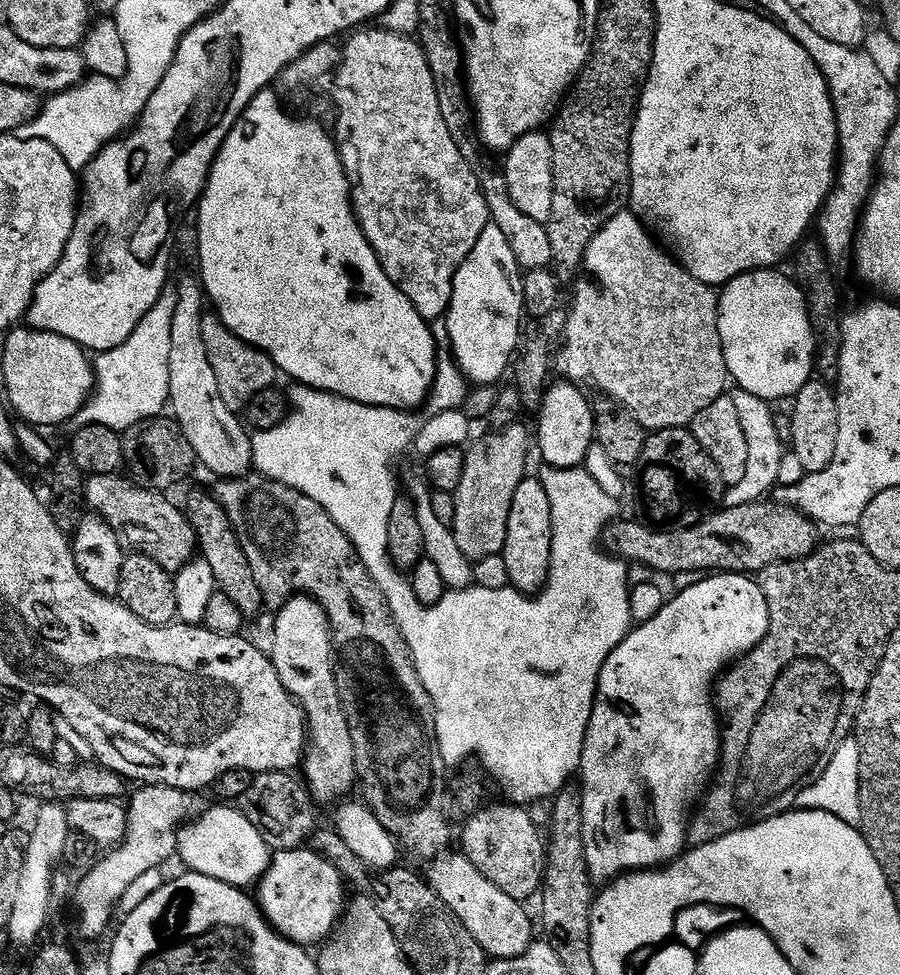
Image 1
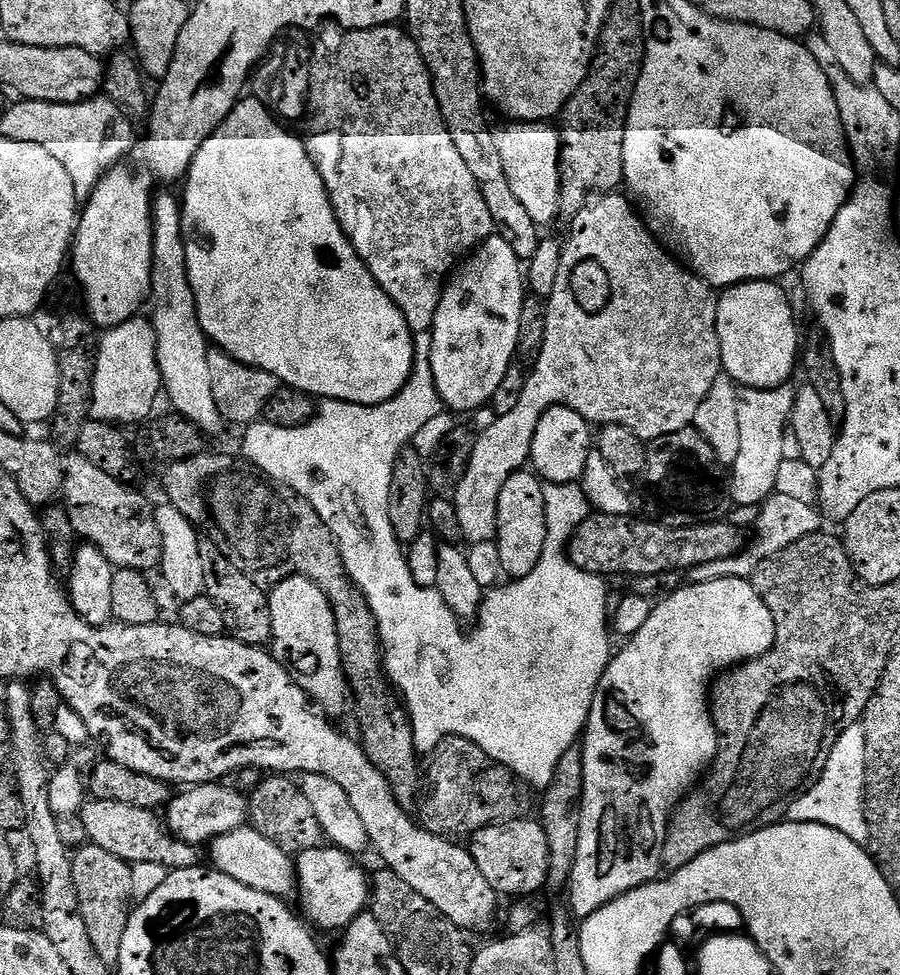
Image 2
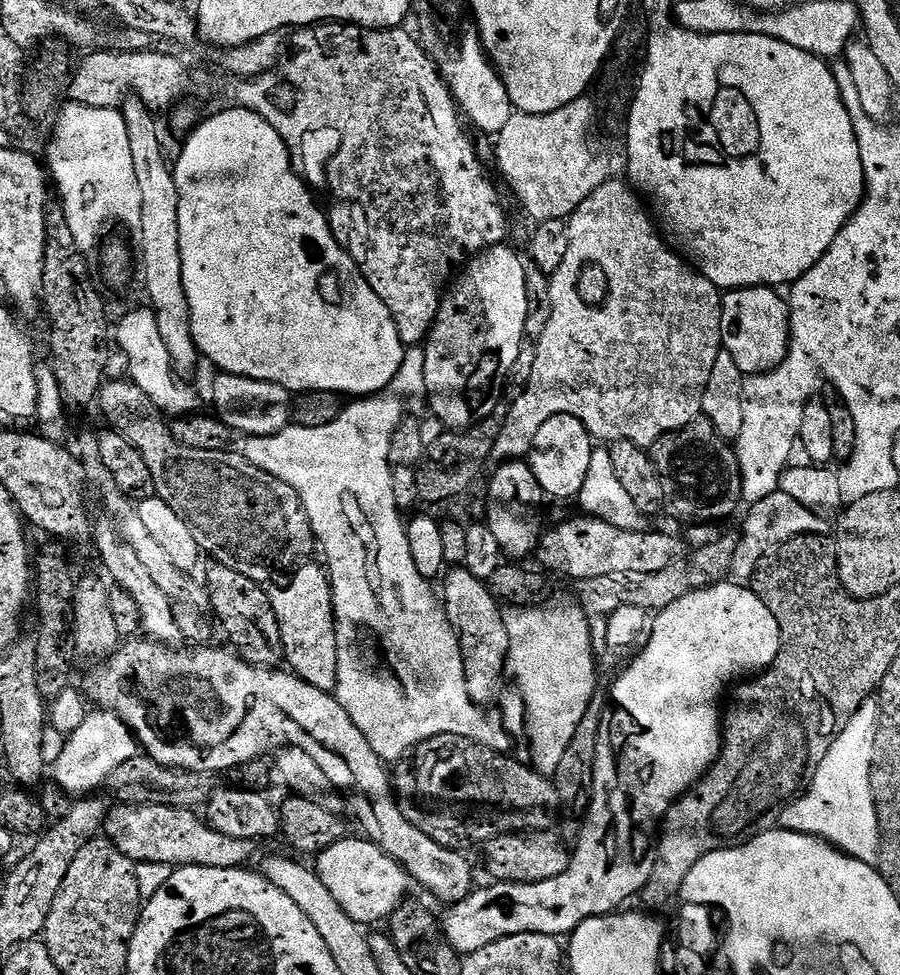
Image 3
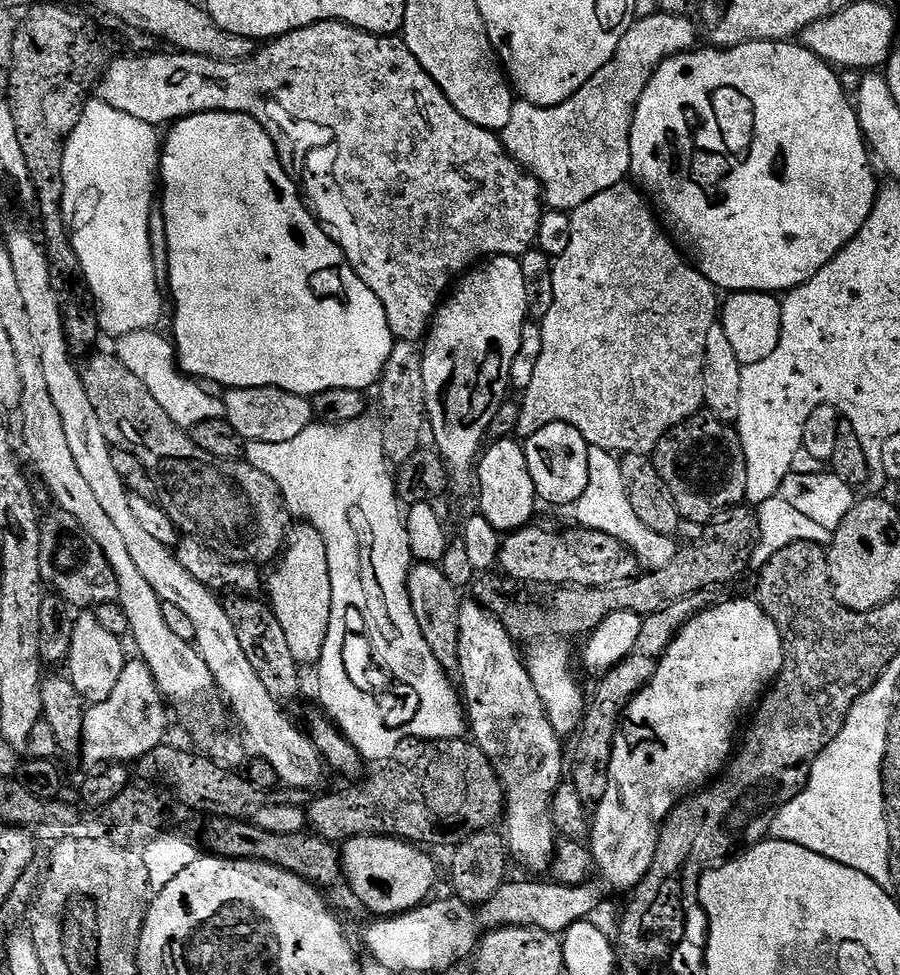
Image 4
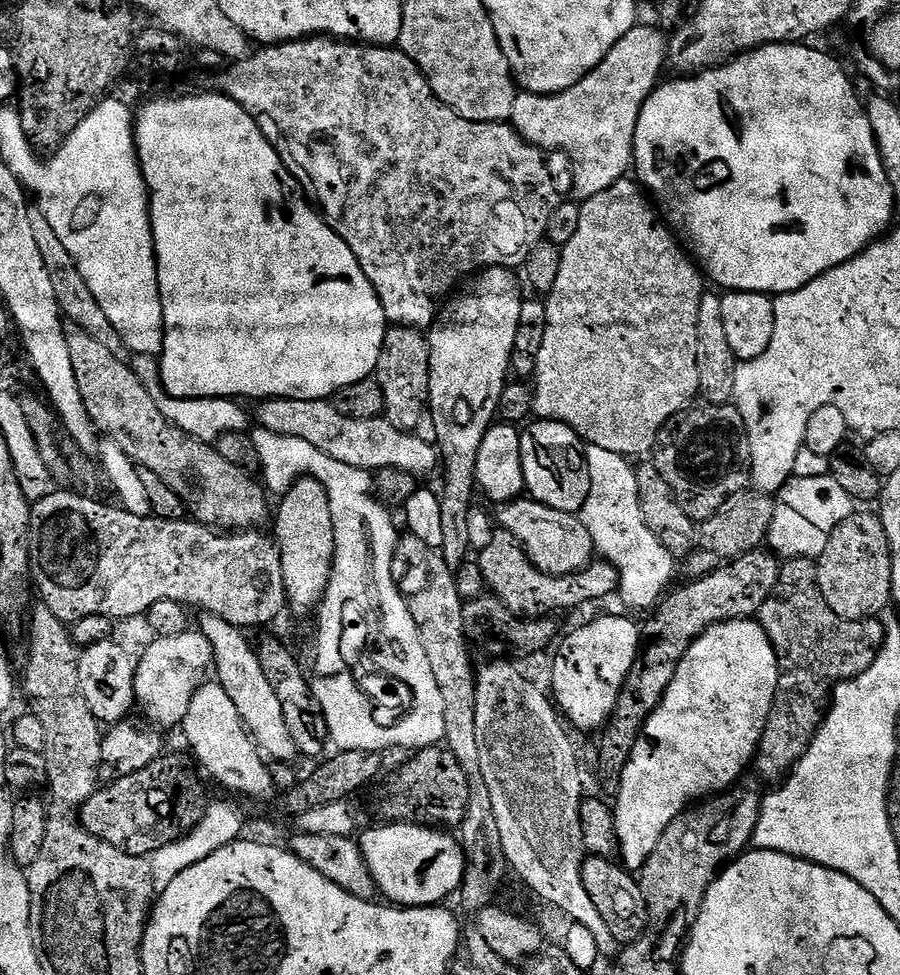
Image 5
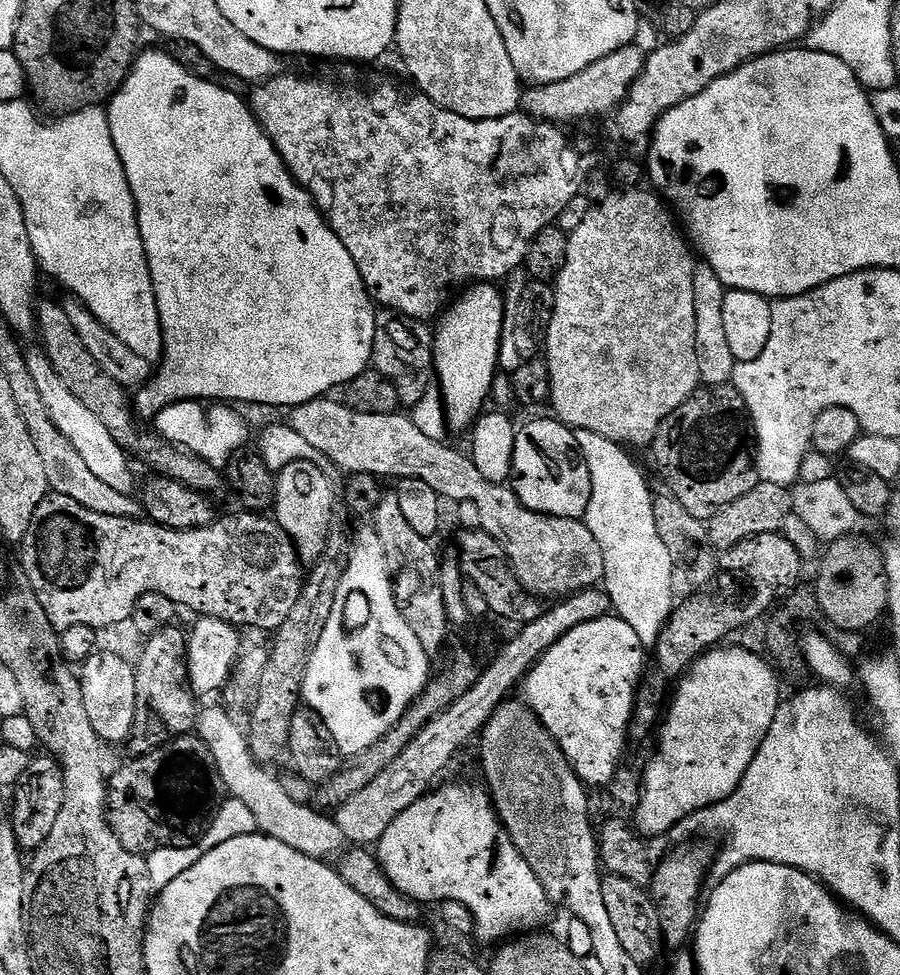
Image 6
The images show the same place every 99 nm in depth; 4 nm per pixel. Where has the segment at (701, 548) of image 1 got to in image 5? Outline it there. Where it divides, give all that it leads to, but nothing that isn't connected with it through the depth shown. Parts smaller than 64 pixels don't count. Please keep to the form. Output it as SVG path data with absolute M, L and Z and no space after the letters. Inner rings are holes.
M503 530L496 531L494 538L490 538L488 545L479 549L478 563L482 570L482 578L487 591L491 595L497 596L515 616L521 618L544 618L549 614L556 614L552 612L564 612L567 608L580 608L583 604L590 603L591 600L604 600L607 596L615 597L620 586L618 570L603 558L593 559L592 563L587 564L580 572L566 574L565 576L551 576L545 572L539 572L532 565L530 558L520 547L519 542L511 534Z

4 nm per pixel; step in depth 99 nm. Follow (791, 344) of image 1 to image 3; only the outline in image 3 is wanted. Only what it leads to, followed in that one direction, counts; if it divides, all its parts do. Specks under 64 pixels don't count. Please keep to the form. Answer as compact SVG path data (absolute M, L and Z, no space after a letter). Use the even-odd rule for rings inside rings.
M765 286L763 288L733 288L724 296L724 305L722 306L722 338L724 339L723 351L730 354L730 358L734 358L734 362L738 362L738 370L744 372L745 377L760 376L764 372L769 372L777 368L779 364L784 361L788 353L788 341L791 340L790 322L788 321L788 302L782 295L779 296L777 289L772 286Z

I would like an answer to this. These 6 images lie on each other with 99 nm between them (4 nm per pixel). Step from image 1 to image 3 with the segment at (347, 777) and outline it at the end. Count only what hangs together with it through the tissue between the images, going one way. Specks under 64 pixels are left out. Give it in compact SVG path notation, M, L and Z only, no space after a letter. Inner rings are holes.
M304 562L285 588L271 593L274 614L282 634L287 667L300 680L335 693L338 678L338 646L336 645L336 612L332 608L332 581L323 567Z

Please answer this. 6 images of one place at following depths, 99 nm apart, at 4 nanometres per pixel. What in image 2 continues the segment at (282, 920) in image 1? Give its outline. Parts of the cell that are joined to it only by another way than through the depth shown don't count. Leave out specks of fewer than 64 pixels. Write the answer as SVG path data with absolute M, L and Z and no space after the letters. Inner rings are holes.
M335 846L311 848L295 857L298 897L300 896L301 902L304 903L303 915L317 929L320 927L343 930L369 907L370 876L356 865L356 860L357 857L353 853L343 852Z

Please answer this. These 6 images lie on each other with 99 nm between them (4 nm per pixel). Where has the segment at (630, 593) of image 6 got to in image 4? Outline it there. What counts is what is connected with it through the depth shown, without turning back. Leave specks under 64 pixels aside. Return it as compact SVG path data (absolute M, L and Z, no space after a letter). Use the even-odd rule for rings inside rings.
M589 447L588 469L590 478L586 482L586 490L582 490L582 498L578 498L574 505L575 523L582 528L610 534L610 538L618 538L618 542L625 544L645 569L666 566L666 562L674 558L678 547L677 541L671 536L663 536L650 530L650 526L645 526L638 518L638 514L634 514L634 506L630 506L630 494L626 490L626 482L622 482L620 460L606 450Z

